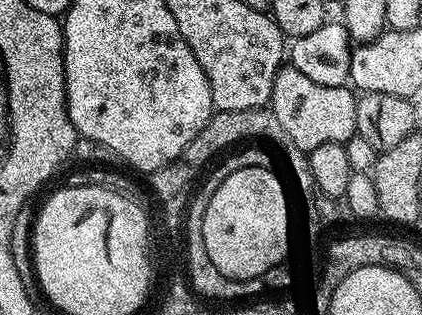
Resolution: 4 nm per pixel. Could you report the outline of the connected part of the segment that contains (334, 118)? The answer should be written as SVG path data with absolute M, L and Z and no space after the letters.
M284 65L276 73L268 107L273 111L276 121L280 121L284 133L292 137L292 141L299 149L309 153L312 149L316 149L316 145L325 143L345 145L356 134L357 104L355 92L349 86L332 88L318 85L311 78L304 77L294 66Z

